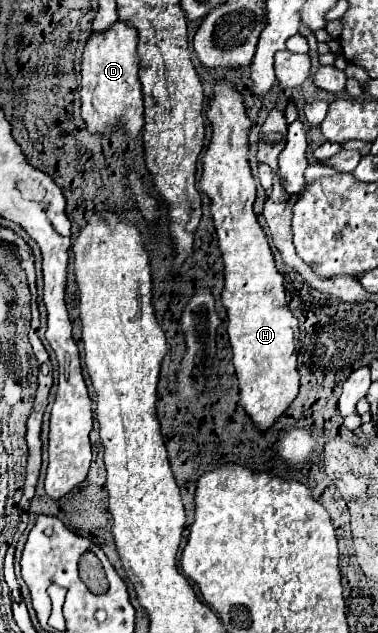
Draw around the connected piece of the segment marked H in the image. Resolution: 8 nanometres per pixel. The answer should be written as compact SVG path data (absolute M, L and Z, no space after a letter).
M217 84L215 98L207 110L207 118L213 124L213 136L203 158L201 188L211 198L211 214L225 264L225 288L221 292L221 302L227 308L229 316L227 334L239 380L239 402L253 418L253 422L261 430L265 430L287 410L299 390L299 320L287 306L283 276L275 268L267 236L253 214L255 180L247 162L247 134L251 122L245 114L241 94L235 92L233 84Z

